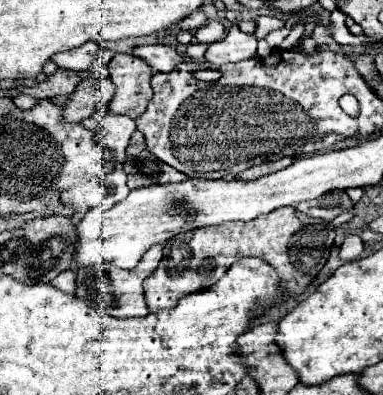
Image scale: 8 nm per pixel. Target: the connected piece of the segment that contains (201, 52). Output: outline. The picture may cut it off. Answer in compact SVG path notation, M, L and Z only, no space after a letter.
M192 44L189 45L187 50L186 50L186 54L187 56L194 61L197 62L204 62L205 61L205 52L207 50L207 45L205 44Z

